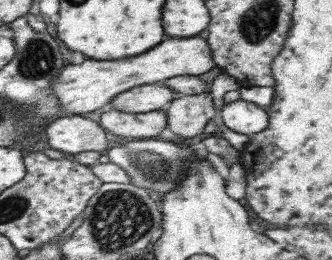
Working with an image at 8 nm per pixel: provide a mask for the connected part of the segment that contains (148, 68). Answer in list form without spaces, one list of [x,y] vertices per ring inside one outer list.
[[[200,36],[190,38],[170,38],[154,46],[152,50],[124,58],[114,62],[98,62],[98,60],[84,60],[82,64],[68,64],[62,68],[60,76],[54,82],[54,94],[60,100],[62,108],[66,110],[66,116],[80,116],[82,112],[92,112],[98,108],[108,106],[118,94],[124,94],[130,88],[148,86],[148,84],[162,84],[168,78],[176,76],[200,76],[208,70],[212,70],[216,64],[212,60],[212,50],[206,40]]]

